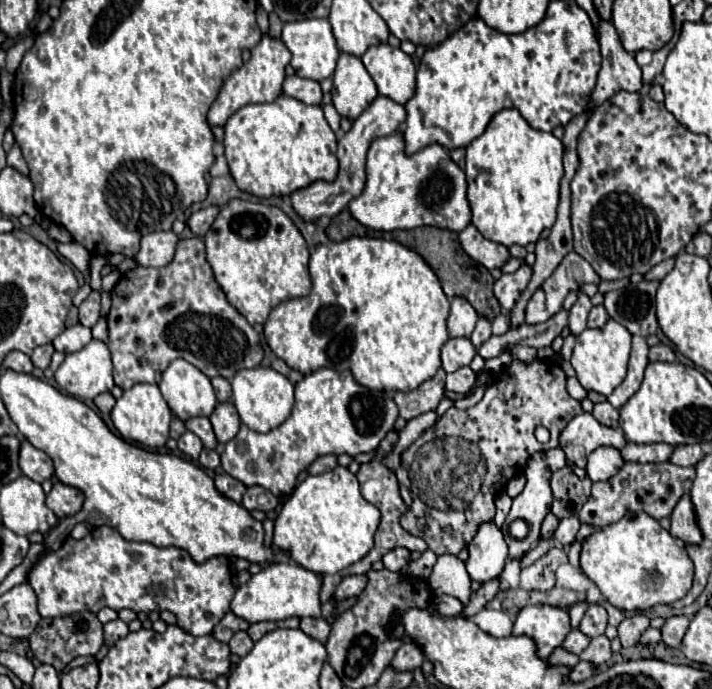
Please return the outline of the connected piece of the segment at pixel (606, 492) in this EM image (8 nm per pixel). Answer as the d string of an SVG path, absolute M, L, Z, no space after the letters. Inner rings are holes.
M624 463L622 471L608 479L606 483L594 483L588 503L578 513L582 523L592 523L596 527L606 527L620 521L628 511L646 511L654 519L670 517L678 499L690 491L694 481L694 467L678 467L674 463Z

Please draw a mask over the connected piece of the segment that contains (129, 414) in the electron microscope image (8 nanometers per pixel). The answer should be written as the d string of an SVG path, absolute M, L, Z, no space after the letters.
M138 383L122 393L120 399L116 399L116 405L110 413L114 427L126 441L136 441L148 449L158 449L168 441L168 427L172 421L172 411L168 403L164 401L158 385Z

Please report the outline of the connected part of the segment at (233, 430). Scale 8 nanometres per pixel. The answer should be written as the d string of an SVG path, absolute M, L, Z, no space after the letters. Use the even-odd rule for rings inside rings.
M226 401L226 403L216 405L214 413L210 415L210 423L212 423L214 433L218 437L218 443L228 443L238 433L240 417L238 417L236 407L230 401Z

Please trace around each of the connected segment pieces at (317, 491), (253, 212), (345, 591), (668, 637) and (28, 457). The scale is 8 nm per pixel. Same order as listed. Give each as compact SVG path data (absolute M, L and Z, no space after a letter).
M336 467L322 475L306 477L294 495L282 505L274 521L274 547L288 553L292 561L314 573L338 573L360 561L374 547L374 533L380 523L380 511L360 495L358 479L346 467Z
M230 199L216 215L210 231L204 235L204 245L206 245L206 259L214 271L218 285L226 293L228 303L240 315L244 315L250 325L262 325L278 303L296 297L306 297L310 293L310 273L308 273L310 253L306 241L298 231L298 227L292 223L292 219L278 207L242 199Z
M348 575L342 579L342 583L336 587L334 595L332 595L332 601L334 605L344 601L344 599L350 599L350 597L358 597L366 587L366 575Z
M668 617L666 619L666 625L662 627L662 641L668 645L668 647L678 647L686 629L688 629L688 617Z
M26 439L22 441L22 447L20 447L18 465L20 465L22 473L26 477L30 477L32 481L36 481L36 483L42 483L42 481L46 481L46 479L50 479L54 475L52 459L44 451L30 445Z

